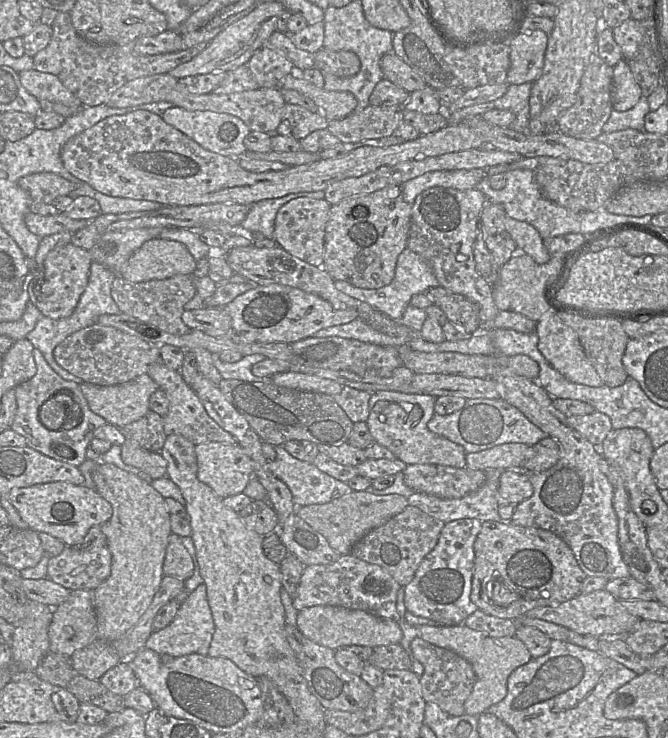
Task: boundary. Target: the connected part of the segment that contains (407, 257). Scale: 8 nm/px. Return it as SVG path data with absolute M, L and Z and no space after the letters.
M407 247L398 256L393 280L384 287L363 289L355 287L345 281L335 280L335 287L340 292L368 303L373 308L397 321L400 321L406 307L410 305L410 300L414 295L427 292L429 289L437 286L439 286L439 283L429 264Z

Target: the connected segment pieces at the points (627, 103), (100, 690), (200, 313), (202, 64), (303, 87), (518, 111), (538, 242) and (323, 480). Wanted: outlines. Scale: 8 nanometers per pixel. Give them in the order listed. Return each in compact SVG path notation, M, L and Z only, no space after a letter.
M622 58L613 67L612 107L624 112L633 108L642 96L641 88L636 82L628 62Z
M48 652L39 662L35 674L39 679L72 693L80 703L99 706L108 713L126 707L123 696L113 693L99 680L90 680L81 675L68 656Z
M224 307L184 310L181 319L190 330L199 330L209 336L221 337L232 331L231 317Z
M277 1L259 2L250 14L229 24L208 43L203 51L188 62L178 65L168 74L180 79L199 74L228 72L247 64L250 57L264 46L271 34L277 30L278 18L285 10L284 5Z
M297 73L286 75L280 82L279 89L294 89L311 98L329 120L342 120L353 114L357 108L357 98L348 91L327 91L305 80Z
M531 82L511 84L502 97L494 100L495 109L506 109L514 114L515 119L509 127L520 133L529 133L527 132L527 126L529 123L529 98L532 85Z
M506 215L505 228L517 245L518 252L529 255L536 263L544 264L550 260L543 244L543 238L536 228L527 222L513 219Z
M283 445L275 446L277 456L268 462L270 471L290 489L295 507L324 504L352 492L348 483L340 481L321 471L311 462L292 456Z

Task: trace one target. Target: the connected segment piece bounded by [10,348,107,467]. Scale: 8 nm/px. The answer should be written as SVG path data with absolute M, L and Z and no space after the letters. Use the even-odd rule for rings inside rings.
M35 349L33 357L36 364L36 373L28 381L18 385L15 389L17 411L11 429L26 439L26 446L32 448L50 458L80 466L87 457L88 446L94 438L94 431L107 424L107 421L101 416L92 412L88 406L87 400L82 394L79 385L72 381L67 381L60 377L48 365L42 353ZM50 398L61 398L62 402L68 402L74 406L77 404L81 409L80 423L69 430L49 430L39 420L39 409L42 404Z

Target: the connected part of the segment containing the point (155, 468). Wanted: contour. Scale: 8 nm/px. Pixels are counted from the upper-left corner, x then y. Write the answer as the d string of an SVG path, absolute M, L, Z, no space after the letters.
M125 439L121 446L121 459L125 464L147 473L152 479L166 476L167 461L161 453L151 452L134 440Z

